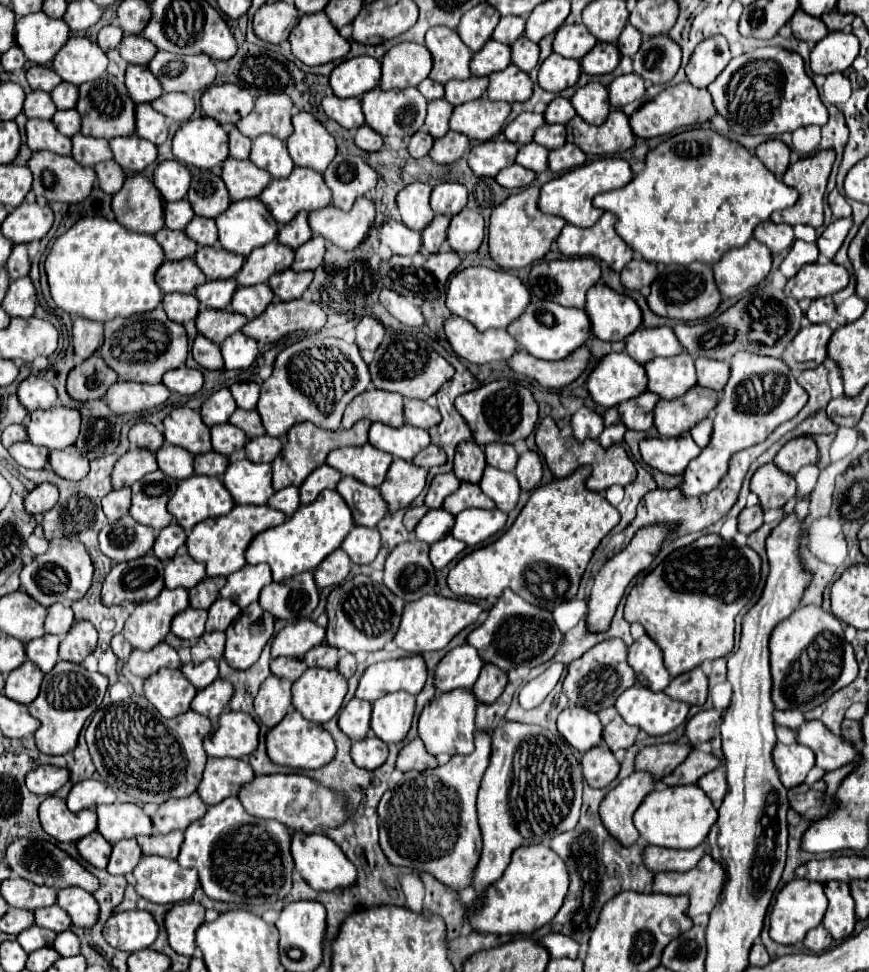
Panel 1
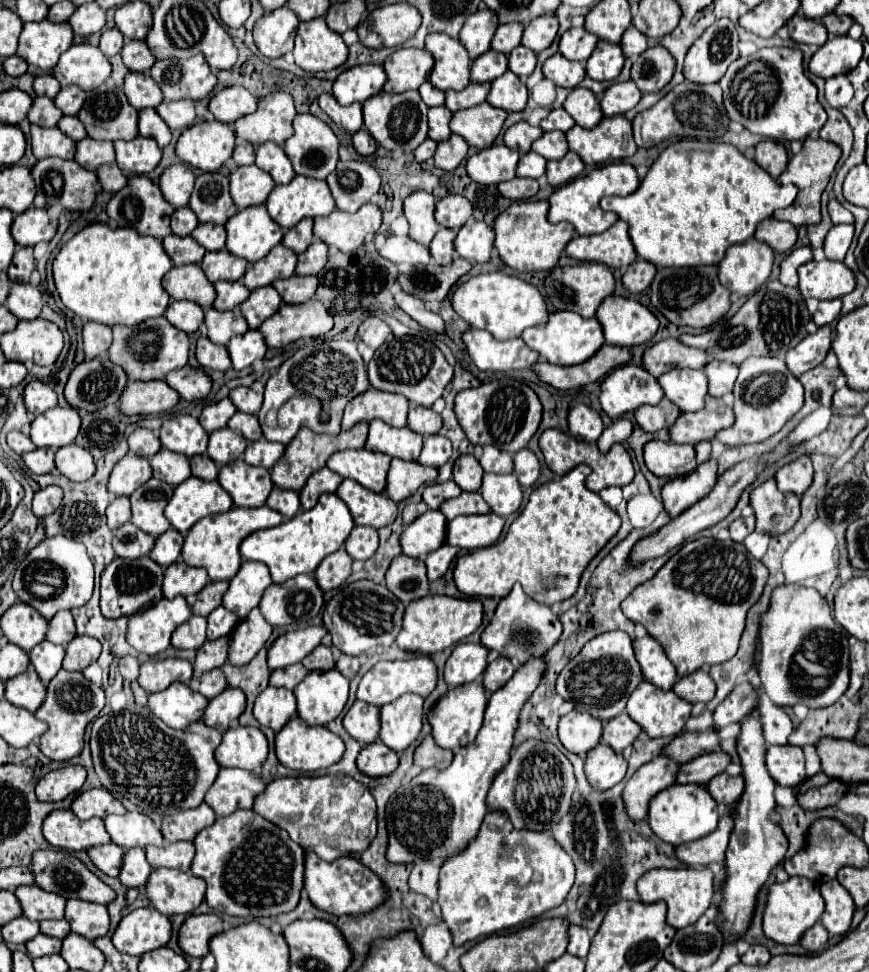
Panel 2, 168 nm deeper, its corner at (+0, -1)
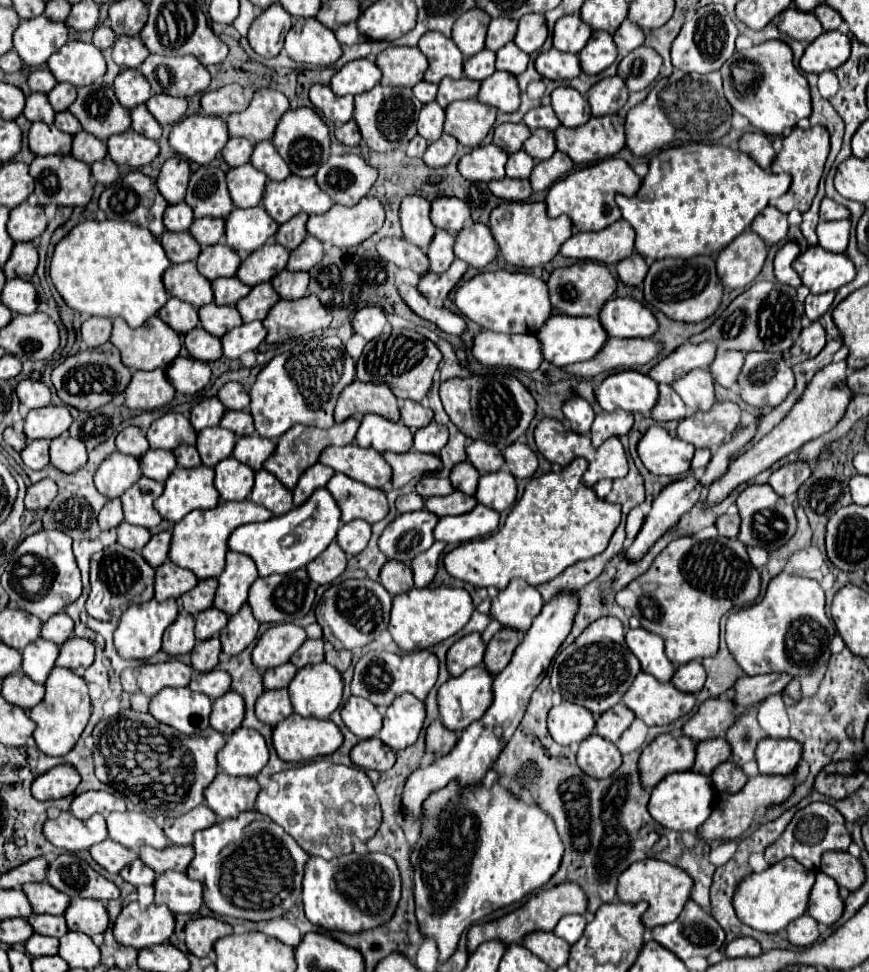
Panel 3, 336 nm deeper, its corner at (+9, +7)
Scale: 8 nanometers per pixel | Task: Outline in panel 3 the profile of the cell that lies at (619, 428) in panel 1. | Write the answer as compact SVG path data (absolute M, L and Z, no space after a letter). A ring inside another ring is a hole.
M615 411L615 415L611 413L599 413L591 425L591 443L595 447L599 447L605 439L609 437L621 437L621 435L627 435L629 429L633 427L633 415L631 413L625 413L625 411Z

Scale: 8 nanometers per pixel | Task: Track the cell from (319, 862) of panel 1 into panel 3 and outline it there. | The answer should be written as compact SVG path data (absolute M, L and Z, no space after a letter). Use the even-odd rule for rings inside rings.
M349 853L339 859L319 859L319 857L309 857L305 865L305 877L303 877L303 905L305 905L305 915L311 923L321 925L325 929L339 929L345 933L357 933L363 929L377 927L391 919L395 913L395 907L401 897L401 879L399 879L399 869L395 861L389 855L383 853L367 853L367 855L357 855Z

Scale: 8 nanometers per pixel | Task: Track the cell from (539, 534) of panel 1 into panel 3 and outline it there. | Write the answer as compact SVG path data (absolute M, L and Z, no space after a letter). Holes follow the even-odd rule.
M577 457L559 473L545 473L531 479L501 529L491 537L461 543L445 555L447 573L477 587L493 585L505 589L513 577L539 587L577 561L601 553L619 525L621 507L599 499L591 487L583 485L581 477L585 471L587 461Z

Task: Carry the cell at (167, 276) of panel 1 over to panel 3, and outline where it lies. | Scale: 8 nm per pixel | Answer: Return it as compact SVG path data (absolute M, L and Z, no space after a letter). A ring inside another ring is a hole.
M193 261L171 265L163 273L163 283L171 297L179 297L193 307L201 307L213 301L211 283L197 271Z

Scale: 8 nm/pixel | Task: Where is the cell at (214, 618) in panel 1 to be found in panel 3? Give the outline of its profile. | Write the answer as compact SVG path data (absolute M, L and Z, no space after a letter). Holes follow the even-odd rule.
M209 607L207 611L197 615L197 625L195 625L195 637L199 641L205 641L213 635L217 635L229 621L229 615L225 611L219 611L217 607Z

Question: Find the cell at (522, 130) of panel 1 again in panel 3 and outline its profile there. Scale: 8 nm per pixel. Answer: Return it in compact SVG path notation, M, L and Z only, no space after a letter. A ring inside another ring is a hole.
M501 123L495 127L493 143L497 147L503 147L507 153L515 153L523 147L523 141L531 135L529 127L525 123Z

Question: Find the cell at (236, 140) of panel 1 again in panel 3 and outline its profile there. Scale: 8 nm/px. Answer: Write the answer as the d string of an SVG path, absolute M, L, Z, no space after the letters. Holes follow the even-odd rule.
M231 137L223 149L223 159L229 163L229 167L239 167L243 163L249 163L249 157L253 153L253 145L243 137Z

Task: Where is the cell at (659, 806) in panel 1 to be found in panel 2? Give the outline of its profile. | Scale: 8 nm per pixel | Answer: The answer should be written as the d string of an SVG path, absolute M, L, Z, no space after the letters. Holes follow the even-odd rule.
M672 785L654 797L654 801L650 803L648 821L650 821L652 831L660 839L678 847L680 843L696 841L716 829L718 803L712 799L712 795L708 793L704 785Z

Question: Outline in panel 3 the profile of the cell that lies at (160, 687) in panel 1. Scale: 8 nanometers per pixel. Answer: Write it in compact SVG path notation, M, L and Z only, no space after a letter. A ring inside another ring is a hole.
M163 687L155 699L149 701L149 713L179 733L197 735L209 727L211 699L189 691L187 687Z

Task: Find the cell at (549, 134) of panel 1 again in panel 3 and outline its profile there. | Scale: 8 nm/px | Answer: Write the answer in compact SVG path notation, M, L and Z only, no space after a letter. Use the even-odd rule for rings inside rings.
M535 129L531 133L531 137L523 143L523 149L537 161L541 159L549 159L555 153L555 137L553 131L547 129Z

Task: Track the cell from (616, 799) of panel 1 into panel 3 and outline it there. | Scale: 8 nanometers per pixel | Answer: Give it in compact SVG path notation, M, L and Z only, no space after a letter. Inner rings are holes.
M669 733L651 741L639 757L639 779L643 789L655 787L663 777L691 769L695 761L695 743L685 735L673 737Z

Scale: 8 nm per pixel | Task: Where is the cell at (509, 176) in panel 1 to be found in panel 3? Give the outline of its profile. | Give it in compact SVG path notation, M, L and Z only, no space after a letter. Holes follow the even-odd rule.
M499 179L499 181L491 181L489 189L505 201L525 201L533 191L527 179Z

